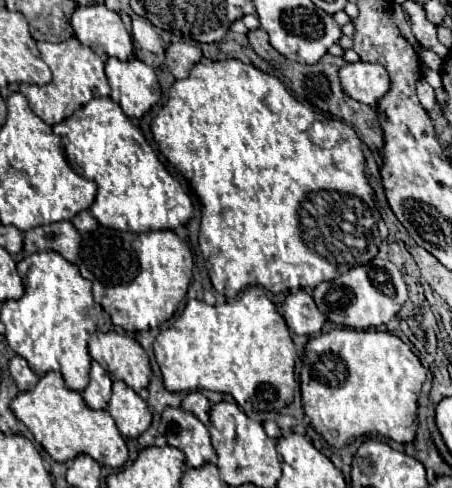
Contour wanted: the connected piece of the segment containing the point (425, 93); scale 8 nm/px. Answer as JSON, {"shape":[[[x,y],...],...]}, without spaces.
{"shape":[[[420,78],[418,84],[416,84],[416,90],[418,90],[418,98],[420,98],[420,104],[426,108],[426,110],[432,110],[436,106],[436,96],[434,96],[434,88],[424,80]]]}

